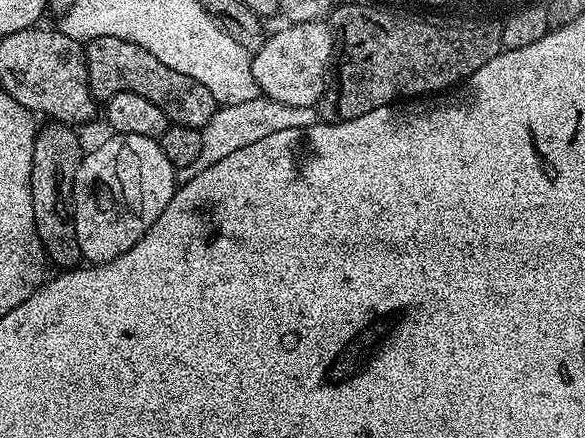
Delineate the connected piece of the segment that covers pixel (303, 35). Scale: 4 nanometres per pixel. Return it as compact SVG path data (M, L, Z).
M320 20L305 24L289 23L288 28L276 32L265 39L252 56L252 73L261 93L274 102L289 106L310 107L319 105L324 89L330 79L330 69L334 64L334 37L332 29Z

